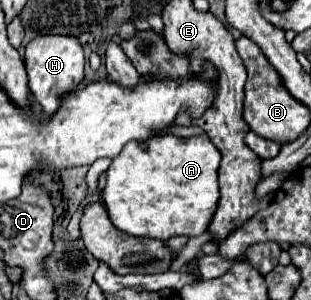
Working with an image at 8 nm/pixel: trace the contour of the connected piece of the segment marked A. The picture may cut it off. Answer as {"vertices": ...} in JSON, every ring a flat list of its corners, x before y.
{"vertices":[[165,134,149,142,147,150,137,148,137,144,127,144,121,150,121,156,117,156,105,172,107,182,101,196,109,220,115,228,131,236,147,236,157,240,167,240,173,236,201,236,207,230,209,220,213,218,213,208,217,206,219,162,221,152,207,140,205,134,195,138,179,138]]}

